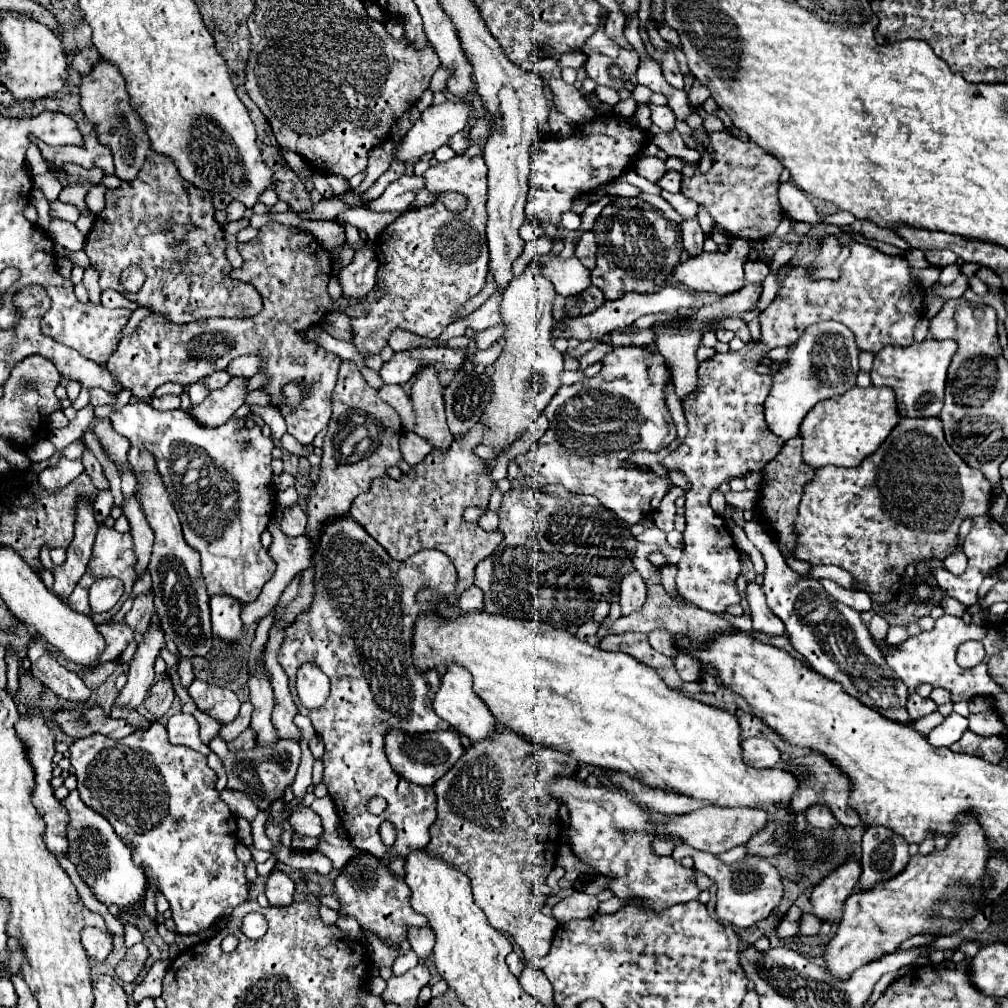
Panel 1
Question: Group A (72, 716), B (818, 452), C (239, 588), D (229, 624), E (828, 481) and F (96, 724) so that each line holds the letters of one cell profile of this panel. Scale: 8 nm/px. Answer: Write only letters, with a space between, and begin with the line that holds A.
A F
B
C
D
E

